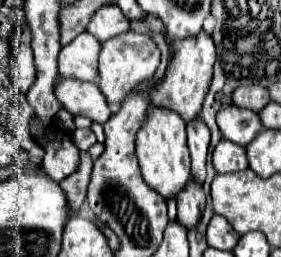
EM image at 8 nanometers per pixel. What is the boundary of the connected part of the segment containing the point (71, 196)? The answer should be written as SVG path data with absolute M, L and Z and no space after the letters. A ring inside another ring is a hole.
M82 152L82 168L78 168L78 172L70 174L70 178L64 178L60 182L60 188L64 190L68 206L70 206L70 214L76 214L86 200L90 172L92 172L92 160L86 152Z

